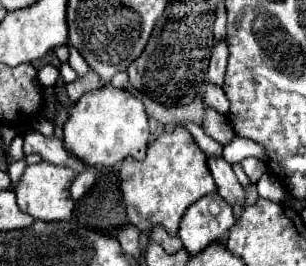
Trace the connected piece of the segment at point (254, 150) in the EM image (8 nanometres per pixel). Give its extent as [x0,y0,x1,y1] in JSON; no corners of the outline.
[222,136,266,164]

